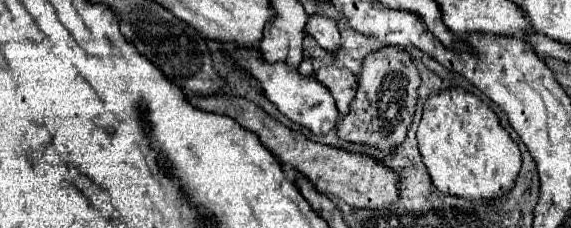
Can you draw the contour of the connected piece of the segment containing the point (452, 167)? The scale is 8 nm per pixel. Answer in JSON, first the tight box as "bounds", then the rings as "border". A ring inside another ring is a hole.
{"bounds":[416,87,522,201],"border":[[[452,87],[426,101],[416,139],[432,185],[440,193],[468,201],[494,201],[516,183],[522,165],[518,145],[500,127],[498,115],[464,89]]]}

